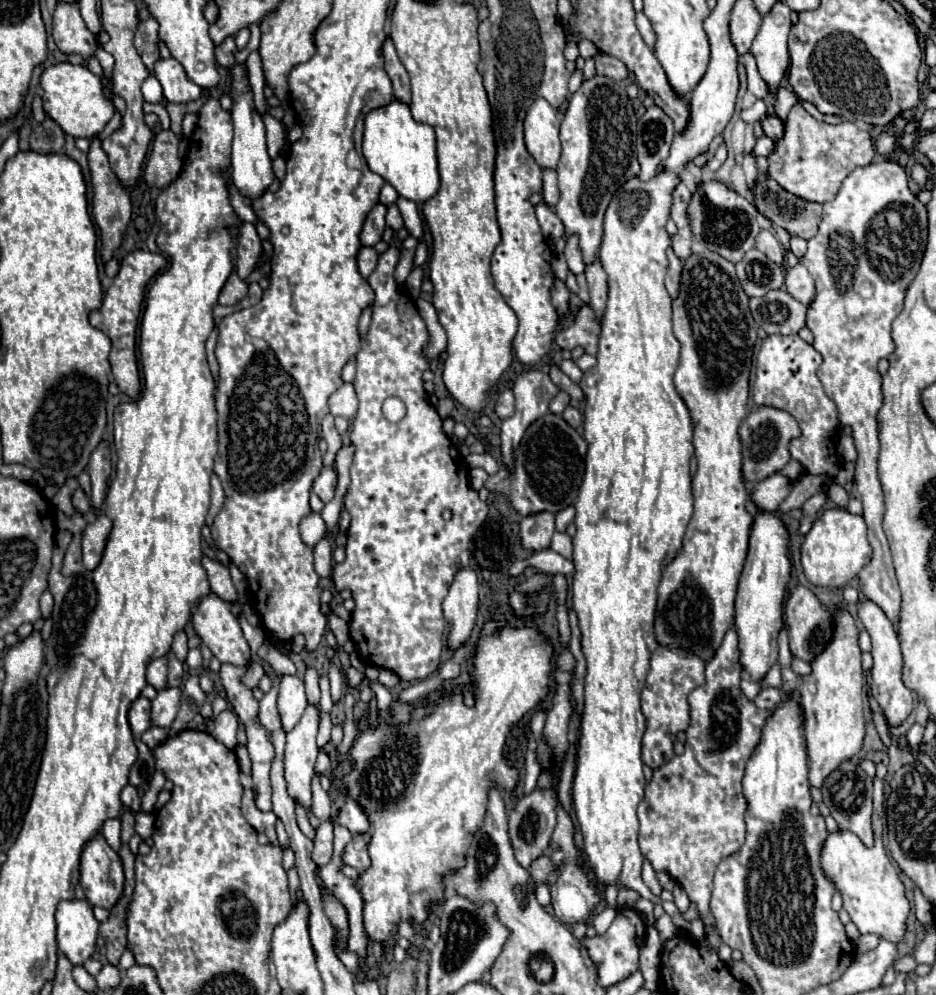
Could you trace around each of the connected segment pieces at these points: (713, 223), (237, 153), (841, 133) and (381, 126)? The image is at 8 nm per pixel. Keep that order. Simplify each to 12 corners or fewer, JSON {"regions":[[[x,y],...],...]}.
{"regions":[[[716,180],[688,206],[694,240],[734,264],[760,232],[756,208]],[[234,38],[216,48],[232,70],[232,180],[250,200],[274,180]],[[798,102],[768,176],[808,202],[836,198],[874,158],[868,130]],[[392,100],[366,116],[362,152],[400,198],[440,190],[434,128]]]}

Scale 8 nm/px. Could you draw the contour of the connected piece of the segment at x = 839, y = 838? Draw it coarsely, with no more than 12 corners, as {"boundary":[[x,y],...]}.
{"boundary":[[828,834],[822,868],[860,934],[904,940],[912,908],[882,838]]}

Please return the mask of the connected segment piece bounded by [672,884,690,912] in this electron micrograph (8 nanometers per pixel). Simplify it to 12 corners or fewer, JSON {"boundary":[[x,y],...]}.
{"boundary":[[676,884],[674,886],[674,904],[678,910],[686,912],[690,900],[686,892]]}

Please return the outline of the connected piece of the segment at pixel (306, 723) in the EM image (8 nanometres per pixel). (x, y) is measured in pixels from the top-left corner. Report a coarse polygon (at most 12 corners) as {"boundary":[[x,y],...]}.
{"boundary":[[314,704],[288,732],[288,794],[310,808],[320,714]]}

